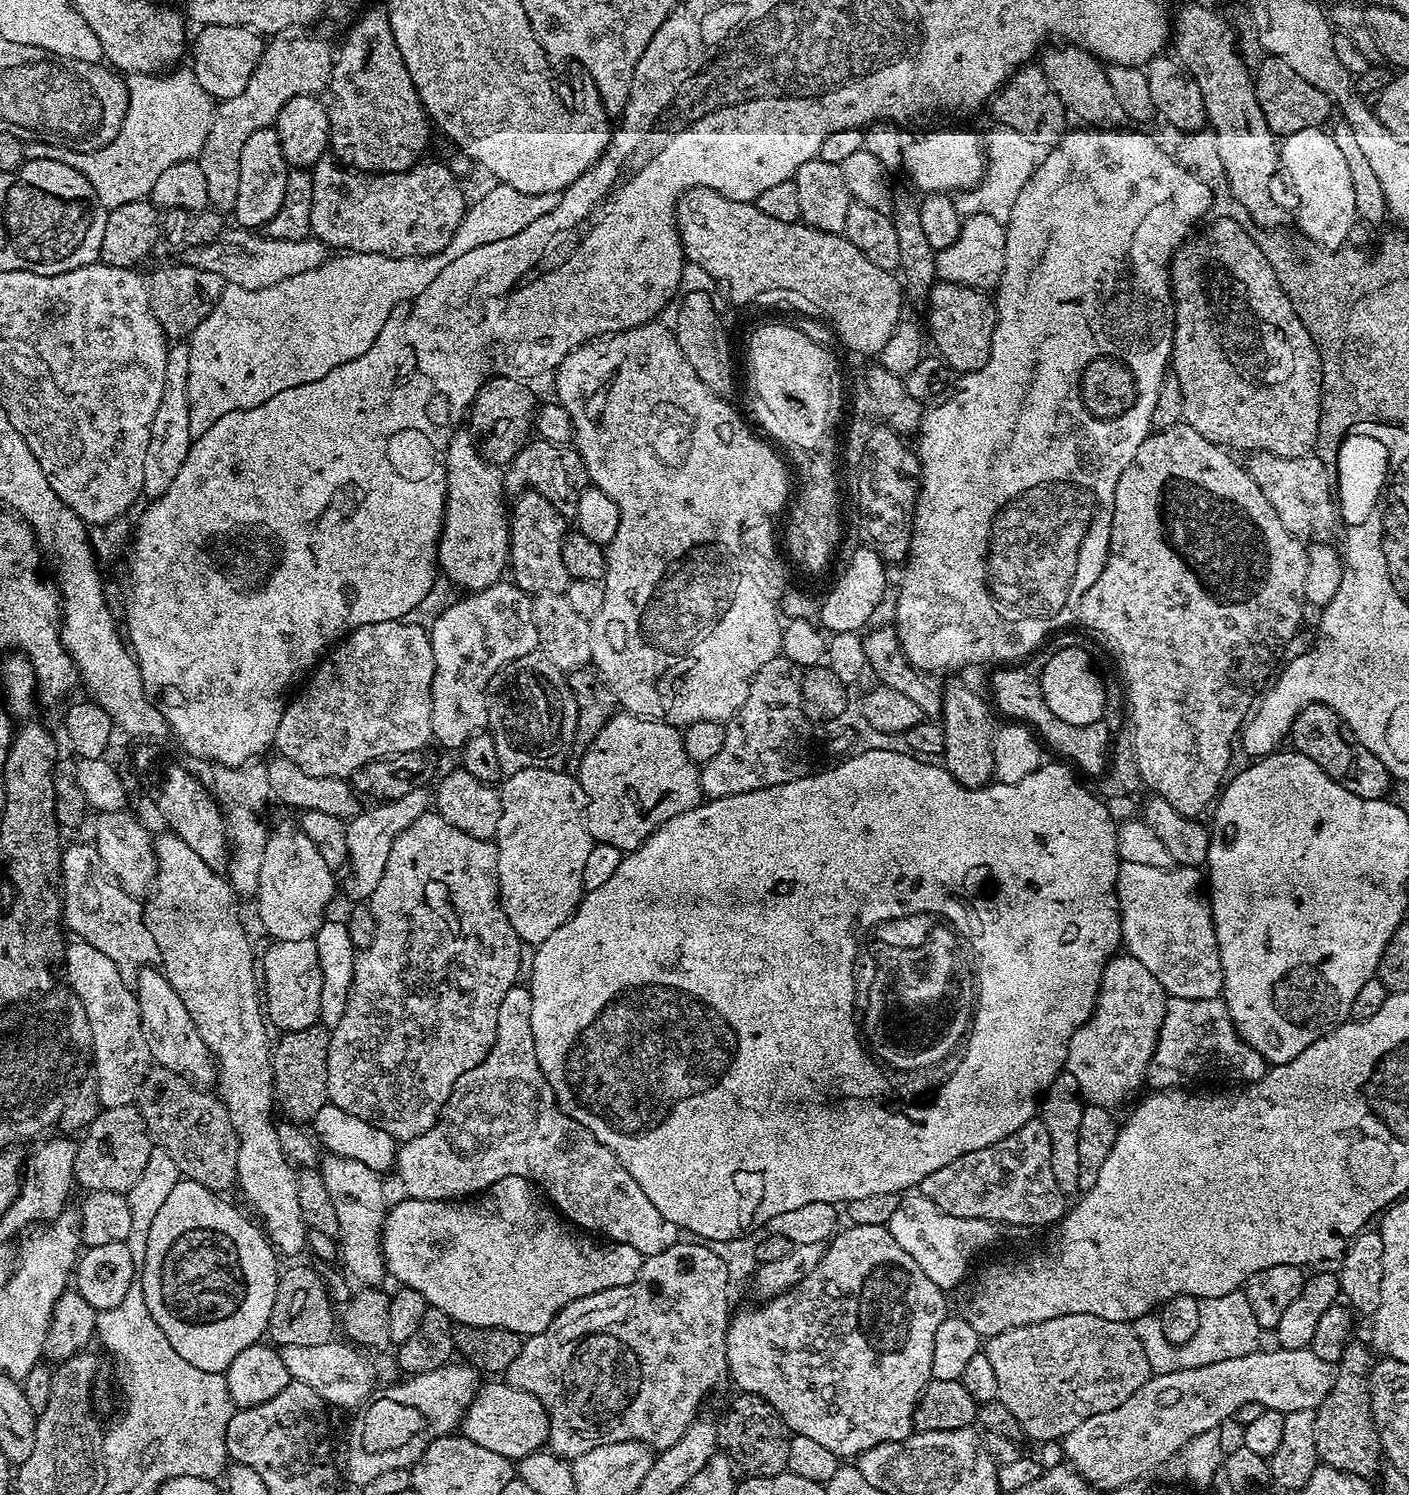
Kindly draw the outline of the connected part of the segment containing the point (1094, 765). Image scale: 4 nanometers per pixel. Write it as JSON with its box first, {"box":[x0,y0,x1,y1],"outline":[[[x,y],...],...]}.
{"box":[991,658,1114,778],"outline":[[[1036,658],[1025,659],[1015,666],[1000,666],[995,669],[997,672],[992,676],[993,697],[991,696],[995,711],[999,715],[1001,712],[1002,715],[1008,716],[1004,718],[1009,721],[1023,722],[1031,728],[1047,747],[1049,744],[1060,755],[1057,757],[1061,761],[1075,766],[1081,773],[1083,773],[1082,771],[1089,772],[1093,778],[1103,776],[1110,759],[1110,745],[1114,740],[1107,723],[1074,726],[1070,722],[1062,722],[1062,718],[1058,718],[1058,714],[1054,714],[1054,710],[1050,710],[1050,706],[1046,706],[1046,698],[1042,698],[1042,686],[1040,685],[1042,664],[1039,659],[1037,661],[1032,659]]]}

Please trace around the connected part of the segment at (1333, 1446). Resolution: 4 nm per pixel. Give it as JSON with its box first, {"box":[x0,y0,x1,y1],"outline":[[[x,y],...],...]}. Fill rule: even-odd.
{"box":[1314,1338,1382,1478],"outline":[[[1356,1338],[1349,1340],[1347,1346],[1342,1350],[1340,1359],[1334,1368],[1330,1394],[1320,1403],[1319,1408],[1315,1409],[1314,1442],[1316,1443],[1317,1457],[1323,1463],[1342,1472],[1352,1472],[1356,1476],[1372,1478],[1381,1471],[1382,1449],[1380,1447],[1380,1431],[1376,1429],[1376,1423],[1372,1417],[1372,1403],[1370,1402],[1370,1386],[1368,1385],[1370,1371],[1368,1352],[1370,1353],[1370,1348],[1367,1343],[1364,1343],[1365,1345],[1359,1344],[1358,1340]]]}

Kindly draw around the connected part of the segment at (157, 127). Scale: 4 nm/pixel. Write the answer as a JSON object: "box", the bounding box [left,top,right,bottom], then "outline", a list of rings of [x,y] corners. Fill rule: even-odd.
{"box":[24,70,214,209],"outline":[[[172,70],[167,74],[149,74],[133,72],[127,77],[128,109],[126,118],[118,130],[118,134],[106,146],[93,152],[75,152],[69,148],[59,148],[53,144],[25,143],[24,155],[28,160],[49,160],[62,162],[74,170],[78,170],[94,186],[94,194],[98,194],[98,202],[106,209],[126,206],[126,202],[134,202],[151,197],[154,182],[170,166],[183,160],[196,160],[206,140],[206,134],[212,125],[214,101],[206,90],[198,83],[198,78],[191,70]]]}

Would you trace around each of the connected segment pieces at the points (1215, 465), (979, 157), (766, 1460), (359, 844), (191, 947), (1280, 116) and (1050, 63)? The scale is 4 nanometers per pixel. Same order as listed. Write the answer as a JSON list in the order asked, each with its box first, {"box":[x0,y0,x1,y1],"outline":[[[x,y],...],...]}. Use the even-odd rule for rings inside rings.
[{"box":[1078,422,1308,818],"outline":[[[1183,422],[1148,435],[1142,446],[1138,446],[1138,454],[1134,454],[1130,466],[1122,470],[1122,478],[1118,478],[1118,486],[1114,490],[1108,561],[1104,563],[1102,574],[1098,574],[1098,582],[1094,582],[1094,586],[1090,586],[1086,594],[1082,594],[1078,609],[1079,623],[1084,623],[1090,631],[1097,632],[1102,639],[1108,640],[1112,647],[1112,656],[1116,659],[1117,670],[1120,671],[1118,680],[1122,685],[1122,696],[1126,701],[1126,724],[1129,729],[1132,727],[1130,735],[1134,758],[1138,762],[1138,774],[1143,787],[1148,787],[1149,793],[1166,798],[1166,802],[1170,802],[1170,806],[1174,806],[1180,816],[1193,818],[1203,817],[1204,807],[1208,803],[1209,807],[1217,799],[1229,775],[1231,744],[1234,744],[1238,733],[1243,729],[1262,689],[1273,679],[1281,663],[1280,655],[1283,654],[1284,647],[1295,638],[1296,631],[1300,628],[1300,619],[1304,616],[1304,608],[1306,609],[1304,591],[1308,550],[1305,541],[1292,536],[1290,530],[1282,526],[1278,514],[1274,514],[1274,506],[1266,502],[1266,494],[1262,494],[1258,482],[1254,482],[1247,467],[1241,461],[1239,464],[1232,456],[1235,455],[1229,449],[1202,438],[1198,430]]]},{"box":[906,128,986,193],"outline":[[[948,128],[945,132],[932,132],[925,140],[915,141],[909,151],[906,169],[912,180],[921,188],[921,193],[947,192],[959,193],[972,190],[979,185],[986,171],[985,137],[964,128]]]},{"box":[718,1394,792,1476],"outline":[[[736,1394],[732,1405],[724,1412],[724,1424],[722,1420],[718,1440],[728,1459],[741,1473],[744,1471],[748,1476],[777,1476],[788,1471],[792,1436],[778,1413],[754,1394]]]},{"box":[346,788,430,901],"outline":[[[424,788],[410,790],[410,794],[402,794],[397,800],[388,798],[377,808],[365,807],[357,816],[351,817],[346,824],[346,846],[348,847],[348,864],[356,877],[352,880],[352,888],[356,891],[356,900],[367,901],[374,894],[378,882],[382,882],[382,874],[386,870],[386,858],[390,858],[390,846],[394,846],[394,838],[410,826],[423,812],[429,811],[430,796]]]},{"box":[143,830,310,1257],"outline":[[[161,830],[160,833],[158,831],[155,833],[152,845],[154,846],[154,854],[156,855],[156,879],[154,881],[154,887],[147,897],[147,900],[149,899],[148,904],[146,900],[146,903],[143,905],[144,921],[150,930],[150,934],[154,934],[154,942],[160,951],[159,963],[162,965],[164,976],[170,986],[177,991],[178,996],[182,1000],[182,1005],[186,1006],[186,1009],[190,1012],[190,1018],[198,1028],[198,1032],[202,1036],[202,1041],[204,1041],[209,1048],[212,1059],[215,1061],[215,1071],[218,1073],[218,1087],[220,1086],[218,1094],[224,1101],[226,1110],[230,1114],[230,1122],[238,1134],[238,1142],[240,1143],[238,1146],[238,1170],[236,1171],[238,1186],[244,1190],[245,1196],[252,1202],[253,1206],[256,1207],[256,1212],[260,1215],[261,1220],[259,1220],[259,1223],[262,1225],[263,1231],[266,1233],[273,1249],[275,1249],[281,1257],[296,1256],[300,1251],[302,1253],[305,1251],[310,1228],[302,1218],[302,1206],[298,1202],[297,1169],[282,1150],[282,1142],[278,1138],[277,1121],[272,1121],[272,1110],[274,1112],[272,1051],[274,1044],[272,1040],[268,1041],[270,1028],[266,1023],[265,1013],[262,1011],[262,992],[258,987],[258,968],[257,965],[256,968],[252,965],[252,944],[248,941],[247,934],[244,933],[243,922],[240,921],[241,901],[238,899],[236,891],[232,889],[227,879],[225,879],[223,875],[218,874],[216,870],[211,869],[206,862],[202,862],[202,858],[198,858],[198,854],[194,854],[194,850],[190,850],[190,846],[186,846],[186,842],[182,842],[182,838],[178,838],[175,834],[167,830]]]},{"box":[1254,54,1334,138],"outline":[[[1268,54],[1263,57],[1260,69],[1255,69],[1254,79],[1256,81],[1256,93],[1258,94],[1258,106],[1262,106],[1262,114],[1266,114],[1266,126],[1276,133],[1277,137],[1283,138],[1294,134],[1298,130],[1321,127],[1331,112],[1334,112],[1334,105],[1331,96],[1319,91],[1306,81],[1282,58]]]},{"box":[1042,43,1125,126],"outline":[[[1070,43],[1049,47],[1043,56],[1042,67],[1050,86],[1054,86],[1065,108],[1075,119],[1077,116],[1080,122],[1088,126],[1120,126],[1123,125],[1120,123],[1125,123],[1122,106],[1114,95],[1114,89],[1110,87],[1108,68],[1097,57]]]}]

